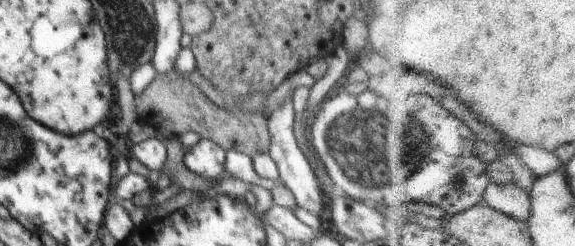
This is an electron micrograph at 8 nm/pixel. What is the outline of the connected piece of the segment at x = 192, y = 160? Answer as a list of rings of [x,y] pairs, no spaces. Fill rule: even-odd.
[[[201,138],[197,145],[185,148],[184,164],[203,179],[221,177],[225,171],[226,150],[214,141]]]

